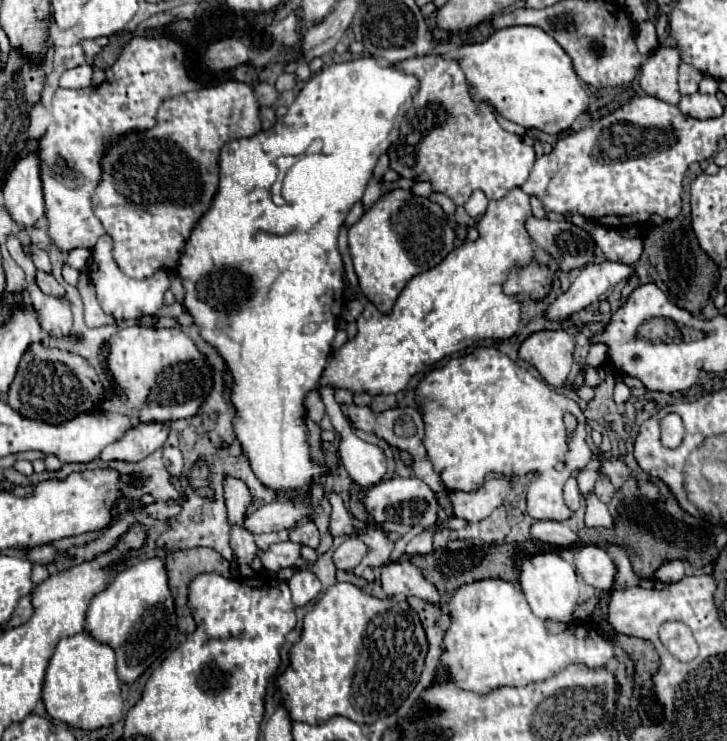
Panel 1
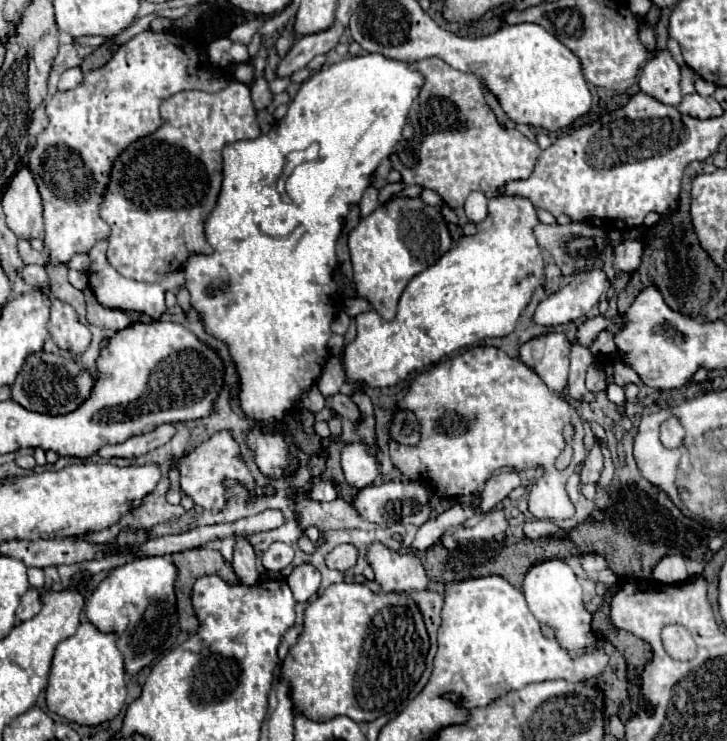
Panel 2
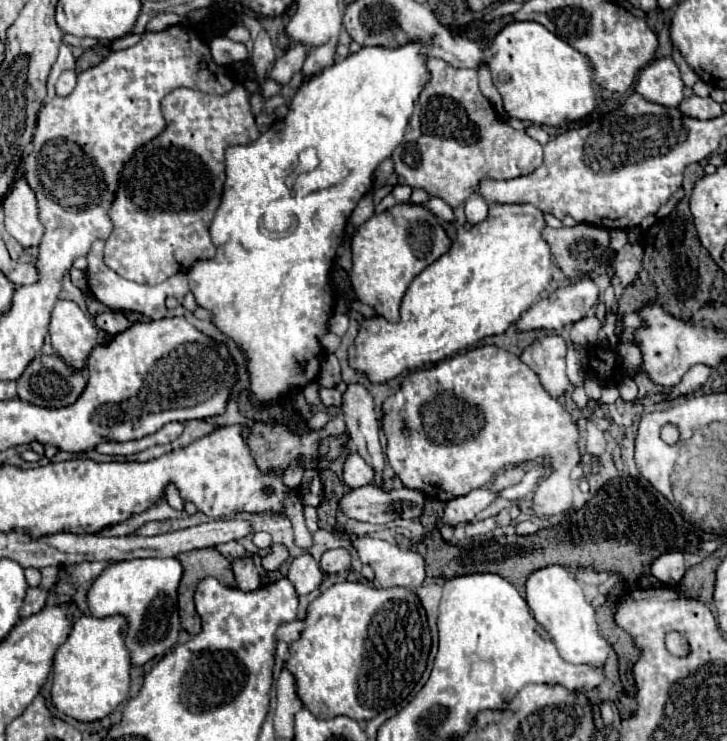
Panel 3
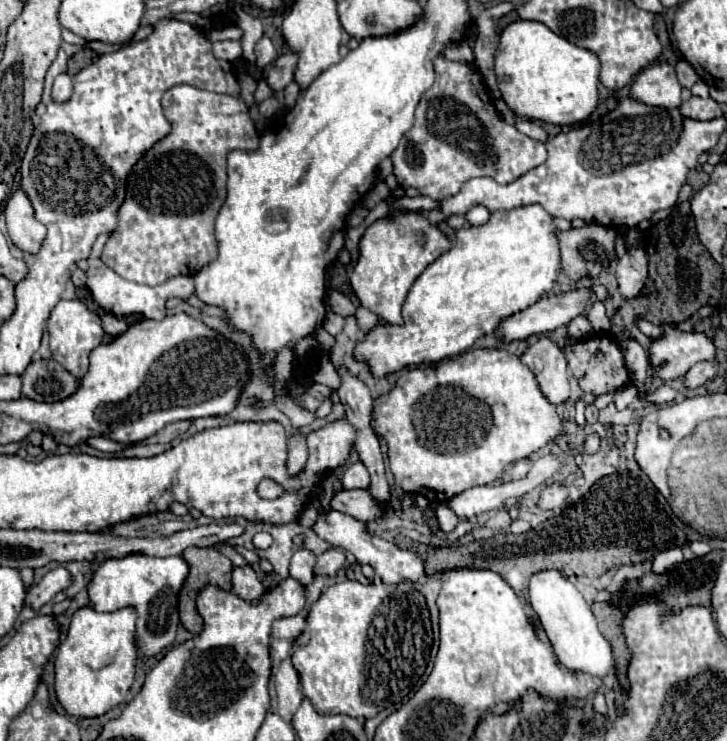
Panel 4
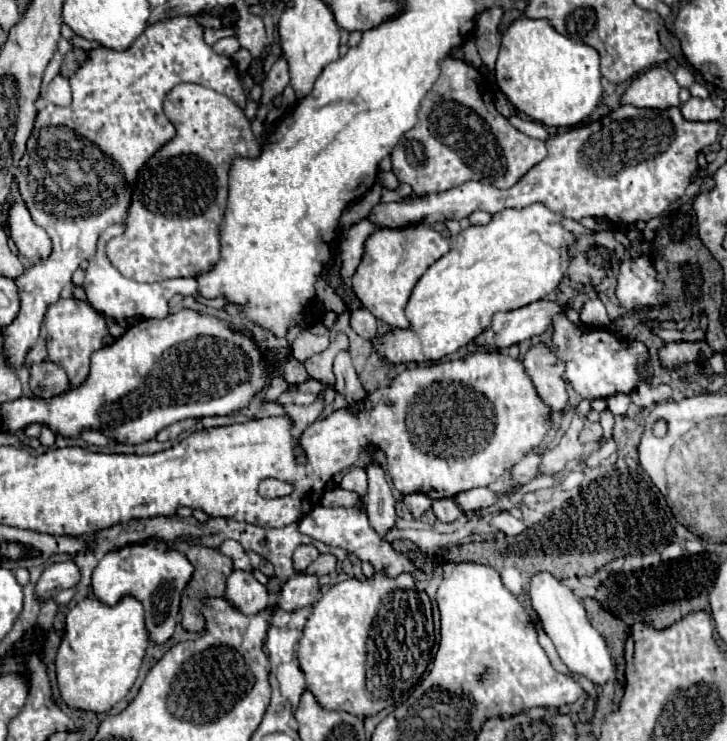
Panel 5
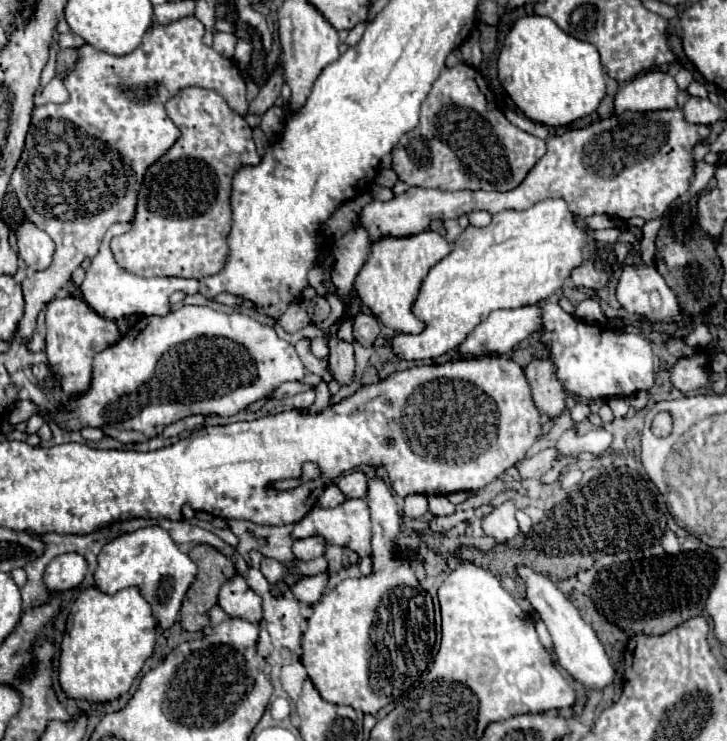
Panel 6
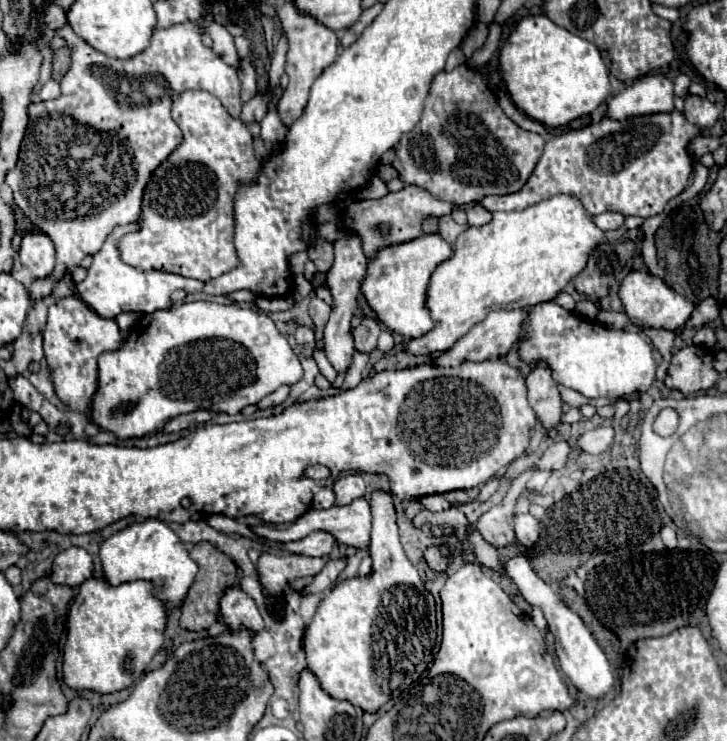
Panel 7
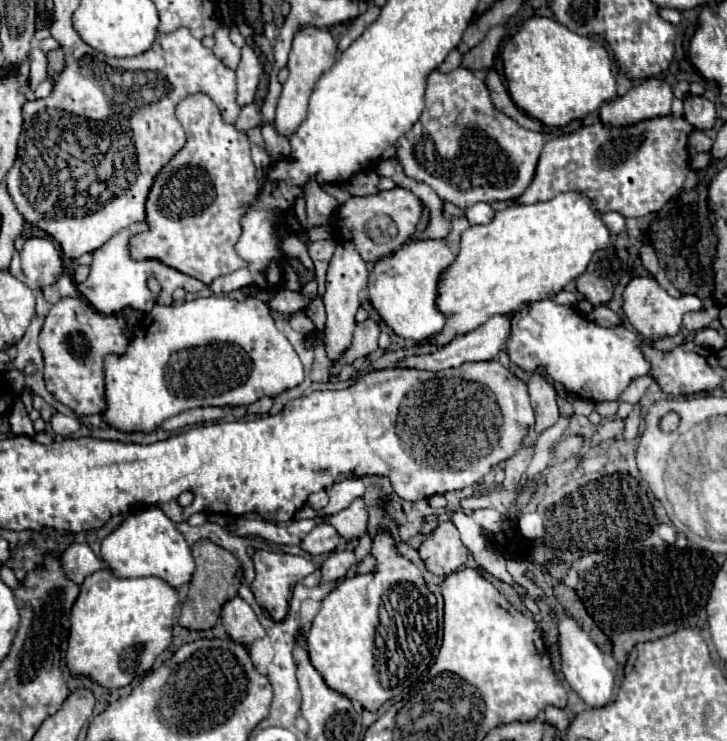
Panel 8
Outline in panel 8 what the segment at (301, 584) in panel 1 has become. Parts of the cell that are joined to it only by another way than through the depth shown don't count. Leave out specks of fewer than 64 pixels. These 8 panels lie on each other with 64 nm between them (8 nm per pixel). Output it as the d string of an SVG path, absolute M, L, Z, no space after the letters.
M318 524L304 540L302 540L302 548L310 554L330 554L334 552L336 544L338 544L340 536L334 530L334 526L330 524Z

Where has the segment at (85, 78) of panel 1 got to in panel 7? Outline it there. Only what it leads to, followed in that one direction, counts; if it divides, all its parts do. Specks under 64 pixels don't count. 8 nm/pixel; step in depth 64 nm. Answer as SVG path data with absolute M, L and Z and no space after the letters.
M48 80L40 90L38 90L40 100L52 100L60 96L60 84L56 80Z

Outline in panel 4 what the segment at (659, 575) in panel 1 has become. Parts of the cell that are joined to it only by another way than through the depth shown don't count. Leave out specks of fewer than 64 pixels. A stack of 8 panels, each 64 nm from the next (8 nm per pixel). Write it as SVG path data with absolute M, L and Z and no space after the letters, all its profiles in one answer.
M676 546L676 548L670 548L670 550L664 550L662 554L658 554L654 558L654 572L662 574L670 568L674 568L676 564L680 564L684 558L682 558L682 550Z

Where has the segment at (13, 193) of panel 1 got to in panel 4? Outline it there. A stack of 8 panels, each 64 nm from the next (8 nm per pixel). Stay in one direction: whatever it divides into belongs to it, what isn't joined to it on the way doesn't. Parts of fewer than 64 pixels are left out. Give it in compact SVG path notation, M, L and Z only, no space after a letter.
M22 190L12 194L12 198L6 202L4 216L6 216L10 240L22 252L36 254L46 238L46 228L34 218L34 208Z

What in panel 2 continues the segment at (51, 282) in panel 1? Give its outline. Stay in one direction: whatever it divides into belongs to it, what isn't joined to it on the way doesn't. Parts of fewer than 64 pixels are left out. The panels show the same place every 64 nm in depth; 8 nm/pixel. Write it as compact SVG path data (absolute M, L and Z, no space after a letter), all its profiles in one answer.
M24 266L18 270L18 276L34 288L48 288L50 286L50 278L48 278L44 266Z

